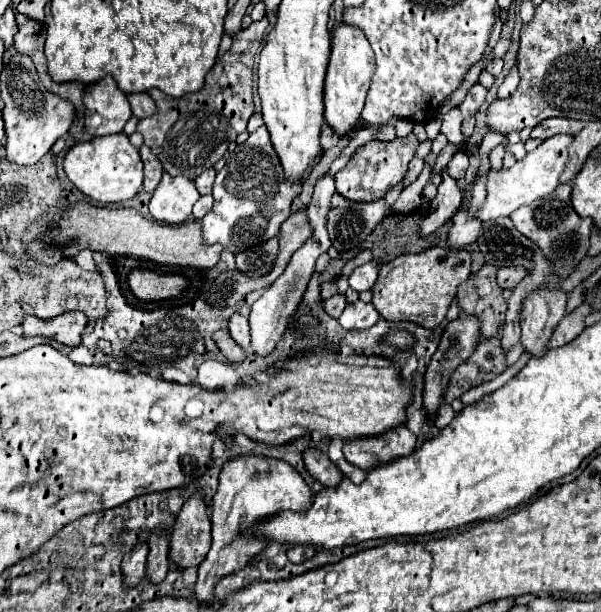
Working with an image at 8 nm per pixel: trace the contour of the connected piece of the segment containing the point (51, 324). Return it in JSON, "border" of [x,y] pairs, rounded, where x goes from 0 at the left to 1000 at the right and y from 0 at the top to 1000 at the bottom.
{"border":[[[123,508],[110,515],[97,515],[90,521],[63,521],[57,515],[43,515],[37,521],[37,547],[40,551],[87,551],[90,557],[126,567],[136,557],[136,541],[143,534],[143,515]]]}

